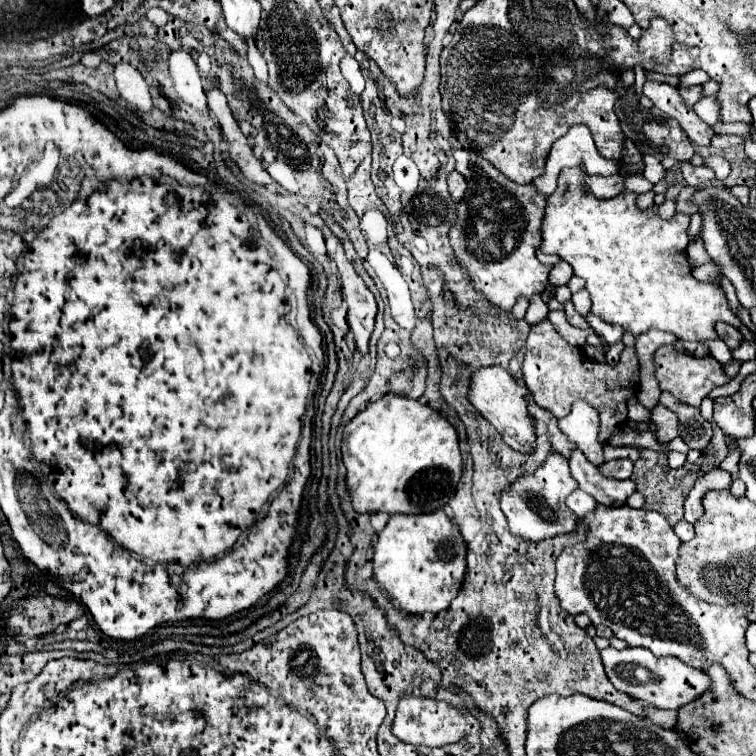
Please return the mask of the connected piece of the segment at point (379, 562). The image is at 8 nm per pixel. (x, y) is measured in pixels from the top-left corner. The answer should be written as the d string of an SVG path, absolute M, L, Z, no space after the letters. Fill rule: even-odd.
M443 510L419 516L391 516L375 544L373 574L401 610L409 614L439 614L449 608L461 588L467 566L465 556L467 544L461 530Z

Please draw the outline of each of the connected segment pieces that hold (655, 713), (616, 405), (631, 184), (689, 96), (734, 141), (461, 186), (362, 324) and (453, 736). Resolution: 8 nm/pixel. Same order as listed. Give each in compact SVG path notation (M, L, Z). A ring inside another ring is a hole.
M647 706L649 710L649 720L663 726L663 728L669 728L669 730L675 730L677 726L677 712L675 710L657 710L653 706Z
M545 318L531 326L527 336L527 352L523 362L523 380L535 400L537 406L555 414L555 418L563 418L571 412L571 404L575 400L593 402L601 416L601 442L607 444L611 434L623 426L627 418L627 402L637 396L639 386L639 358L635 348L625 348L615 366L599 364L575 346L569 346L553 328L553 324Z
M631 176L627 180L627 188L625 192L635 192L635 194L643 194L643 192L649 192L653 188L651 182L647 182L643 176Z
M689 86L689 88L679 88L679 94L687 106L693 106L697 100L701 100L701 86Z
M713 136L713 140L711 140L713 150L723 150L723 148L741 146L741 144L743 144L741 136Z
M451 172L449 178L447 178L447 184L449 184L451 196L457 198L457 202L461 202L463 196L465 196L465 192L467 192L467 180L459 172Z
M305 210L301 216L303 216L303 220L305 220L307 224L313 224L313 226L317 226L317 228L323 230L323 236L325 236L325 240L327 240L327 252L329 252L329 256L333 256L333 260L337 262L337 268L339 268L339 274L341 274L341 286L343 286L343 294L345 294L347 308L349 308L349 312L347 312L347 322L349 322L349 326L351 326L351 330L353 330L357 348L361 350L361 354L367 354L367 350L369 350L369 336L371 336L371 332L373 332L373 324L375 324L375 316L377 316L375 296L373 296L373 292L365 286L363 278L353 270L353 264L347 260L341 240L329 230L329 226L325 224L325 220L323 220L319 214L309 214L307 210Z
M403 694L401 696L397 716L393 720L393 736L397 736L405 744L429 746L429 748L439 748L439 746L445 746L445 744L459 742L461 738L467 736L465 728L467 728L465 716L457 706L443 702L443 700L423 698L423 696L417 696L417 694ZM417 708L421 708L421 712L415 712Z

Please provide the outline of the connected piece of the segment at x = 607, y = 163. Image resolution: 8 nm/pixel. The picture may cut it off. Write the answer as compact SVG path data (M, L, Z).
M575 124L563 138L559 138L545 164L545 174L535 180L533 184L539 188L543 196L549 196L557 188L557 176L563 168L573 168L573 166L583 166L587 174L599 174L599 176L609 176L621 170L621 164L615 164L611 160L605 160L591 138L589 128L583 124Z

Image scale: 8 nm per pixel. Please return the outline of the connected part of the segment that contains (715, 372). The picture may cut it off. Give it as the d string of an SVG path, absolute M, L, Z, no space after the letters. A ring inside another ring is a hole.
M661 346L655 352L653 362L655 362L655 378L659 382L659 388L663 392L671 392L677 400L681 400L683 404L689 404L689 406L699 406L701 400L713 388L723 386L723 384L729 382L729 378L723 374L721 364L713 356L697 358L697 356L691 356L691 354L677 352L673 346Z

